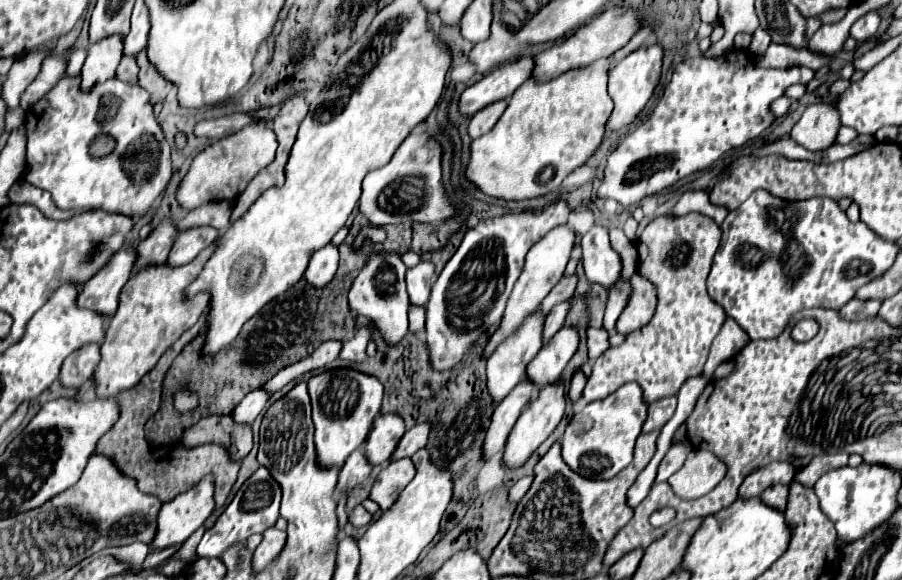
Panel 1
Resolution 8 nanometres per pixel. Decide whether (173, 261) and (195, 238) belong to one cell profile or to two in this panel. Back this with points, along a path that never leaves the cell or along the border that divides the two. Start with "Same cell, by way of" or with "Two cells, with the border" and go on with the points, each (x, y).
Same cell, by way of (186, 251)

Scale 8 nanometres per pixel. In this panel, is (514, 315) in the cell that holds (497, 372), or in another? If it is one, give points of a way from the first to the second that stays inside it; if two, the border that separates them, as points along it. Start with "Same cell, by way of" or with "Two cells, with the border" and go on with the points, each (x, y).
Two cells, with the border (487, 358), (490, 358), (496, 347), (499, 347), (506, 337), (512, 336), (512, 333), (519, 329), (524, 319), (527, 319), (539, 308)

